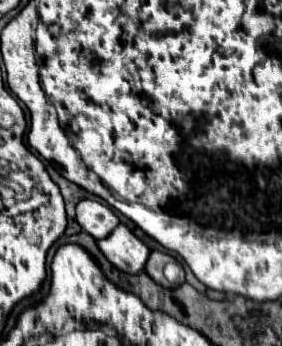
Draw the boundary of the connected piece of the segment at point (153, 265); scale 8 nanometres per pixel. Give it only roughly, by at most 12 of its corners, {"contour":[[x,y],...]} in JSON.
{"contour":[[151,252],[149,274],[163,288],[175,288],[163,276],[163,266],[173,260],[169,254]]}

